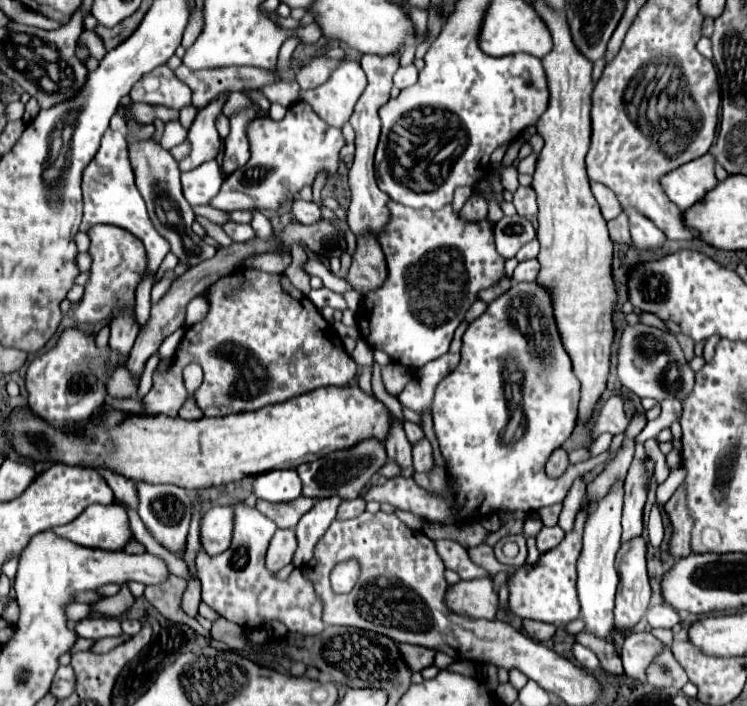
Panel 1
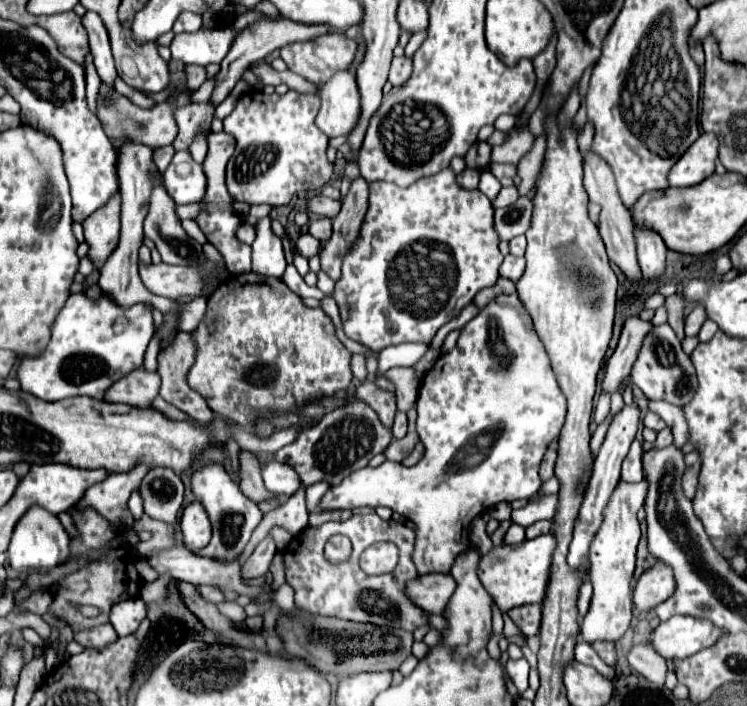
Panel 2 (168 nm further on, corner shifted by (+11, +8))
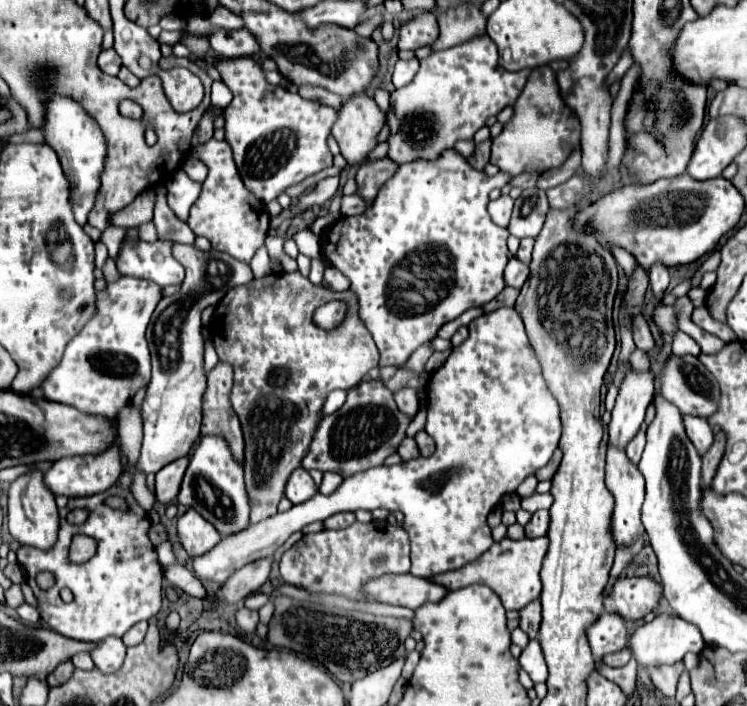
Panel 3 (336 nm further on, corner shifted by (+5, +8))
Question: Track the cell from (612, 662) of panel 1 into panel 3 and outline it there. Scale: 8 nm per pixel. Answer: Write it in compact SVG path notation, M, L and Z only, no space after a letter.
M624 647L624 649L620 649L620 651L616 651L616 653L604 657L606 665L610 665L610 667L624 667L630 659L632 659L632 653L630 653L628 647Z

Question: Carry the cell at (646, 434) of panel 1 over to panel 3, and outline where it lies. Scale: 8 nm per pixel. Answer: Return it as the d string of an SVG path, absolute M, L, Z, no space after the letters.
M682 415L682 421L684 421L684 427L686 427L686 435L688 435L688 439L694 443L694 447L698 449L698 453L704 455L704 451L708 451L710 443L714 441L712 427L706 423L704 417Z

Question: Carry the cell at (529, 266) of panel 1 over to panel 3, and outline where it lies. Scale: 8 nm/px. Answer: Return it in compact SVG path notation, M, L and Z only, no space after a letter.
M512 257L510 261L508 261L508 265L506 265L506 271L504 271L504 281L506 281L506 285L510 285L510 287L514 287L514 289L520 289L522 285L524 285L524 281L528 279L528 265L526 263L522 263L520 259L516 259L516 257Z

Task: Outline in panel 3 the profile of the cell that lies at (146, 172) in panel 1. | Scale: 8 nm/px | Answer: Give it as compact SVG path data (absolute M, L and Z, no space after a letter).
M174 243L172 255L186 269L186 279L178 293L160 299L146 331L152 353L152 379L142 403L144 441L136 465L126 465L122 475L118 477L116 487L120 489L132 487L132 471L142 471L144 475L156 473L168 463L186 457L196 439L200 437L202 395L206 391L206 377L202 367L204 341L200 313L206 307L216 305L230 287L250 283L250 279L254 279L246 263L238 263L238 259L232 259L230 255L214 249L206 253L194 245Z

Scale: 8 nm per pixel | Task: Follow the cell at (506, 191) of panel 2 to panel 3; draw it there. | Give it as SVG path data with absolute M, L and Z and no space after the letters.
M508 193L500 195L496 201L490 201L488 211L490 211L492 221L496 225L500 225L500 227L508 227L508 221L510 221L510 215L512 215L512 207L514 207L514 199Z

